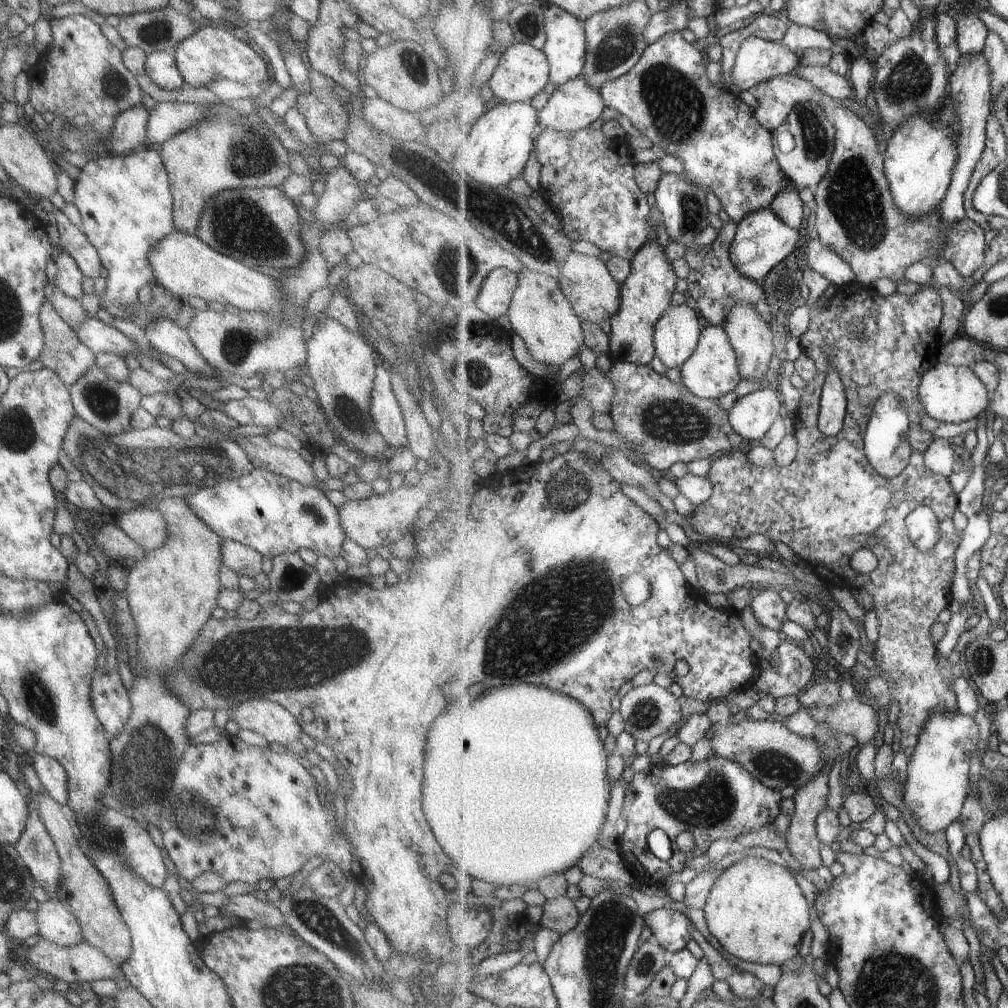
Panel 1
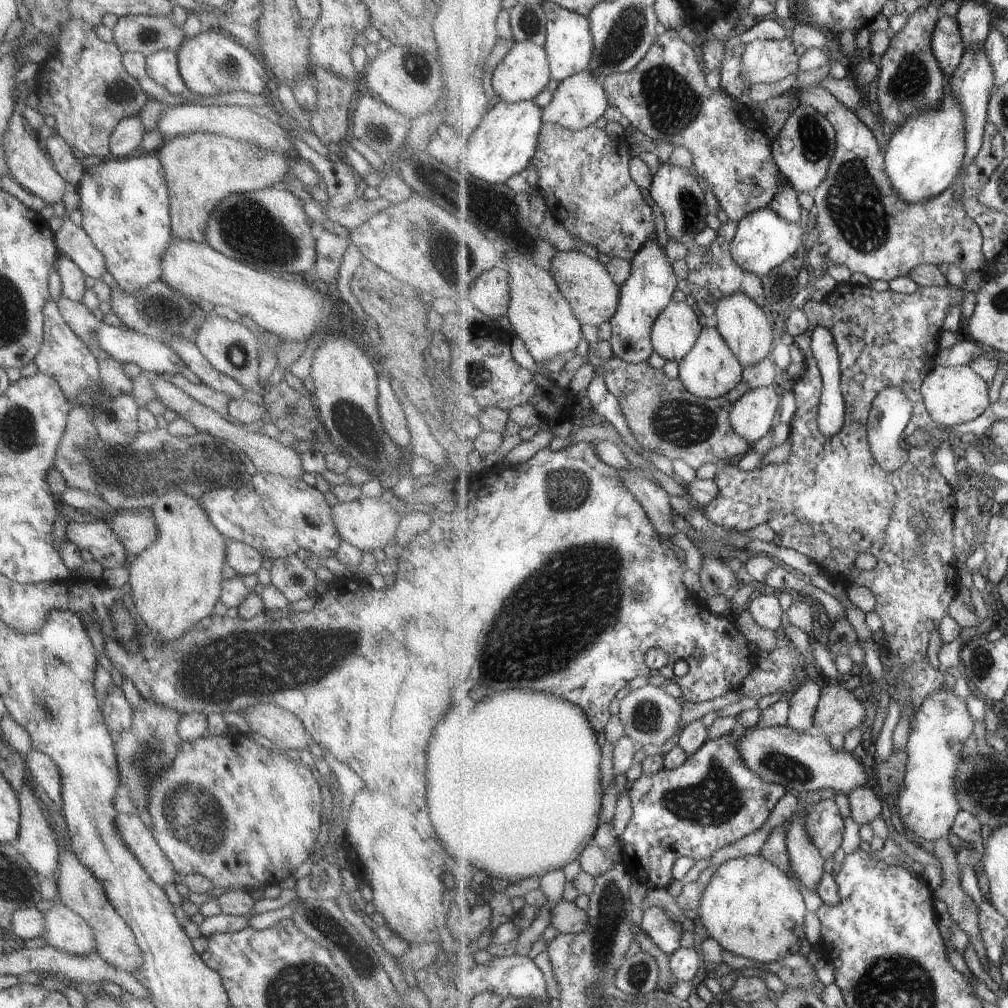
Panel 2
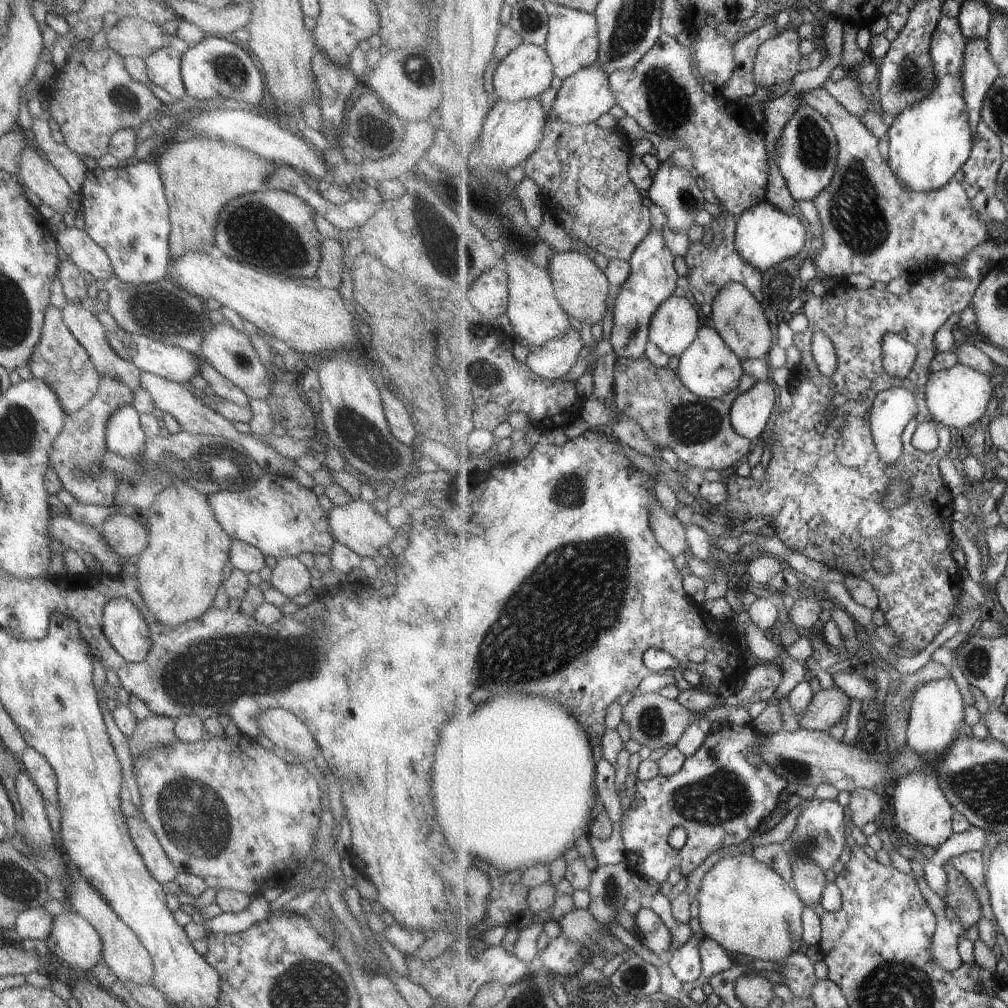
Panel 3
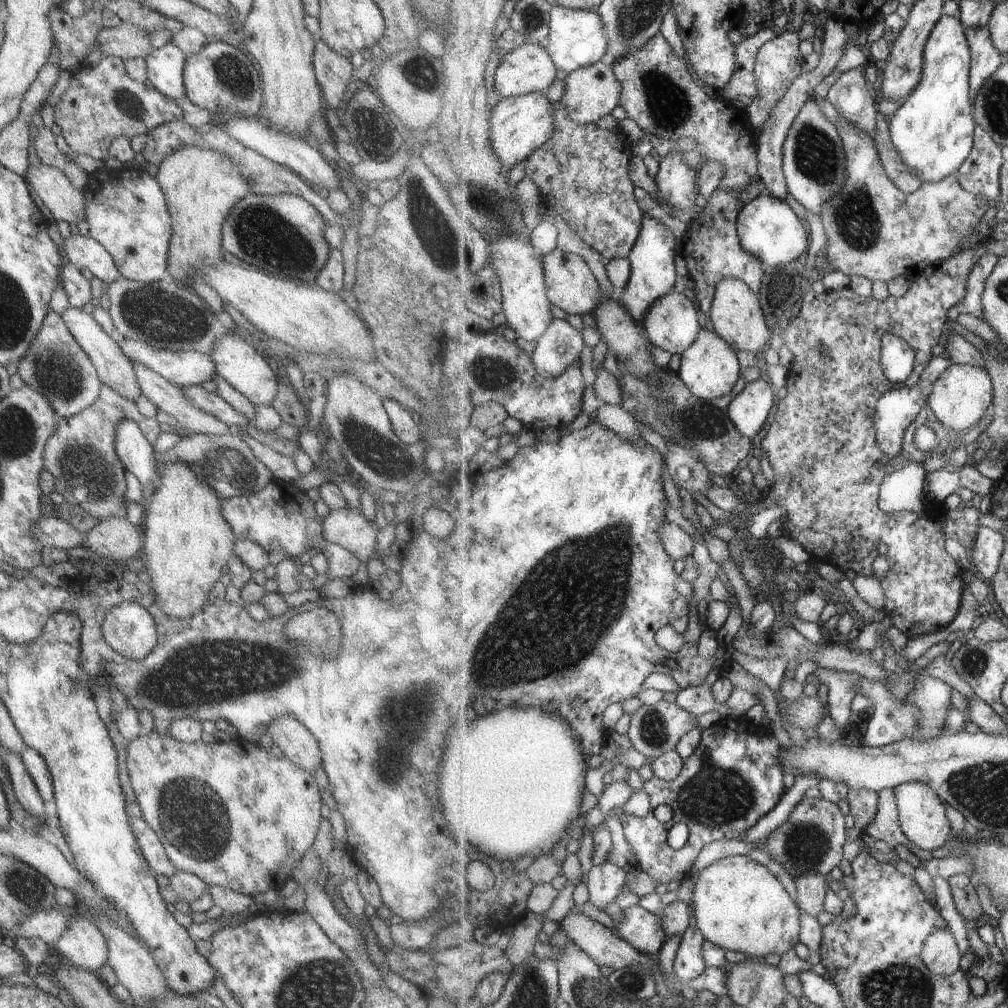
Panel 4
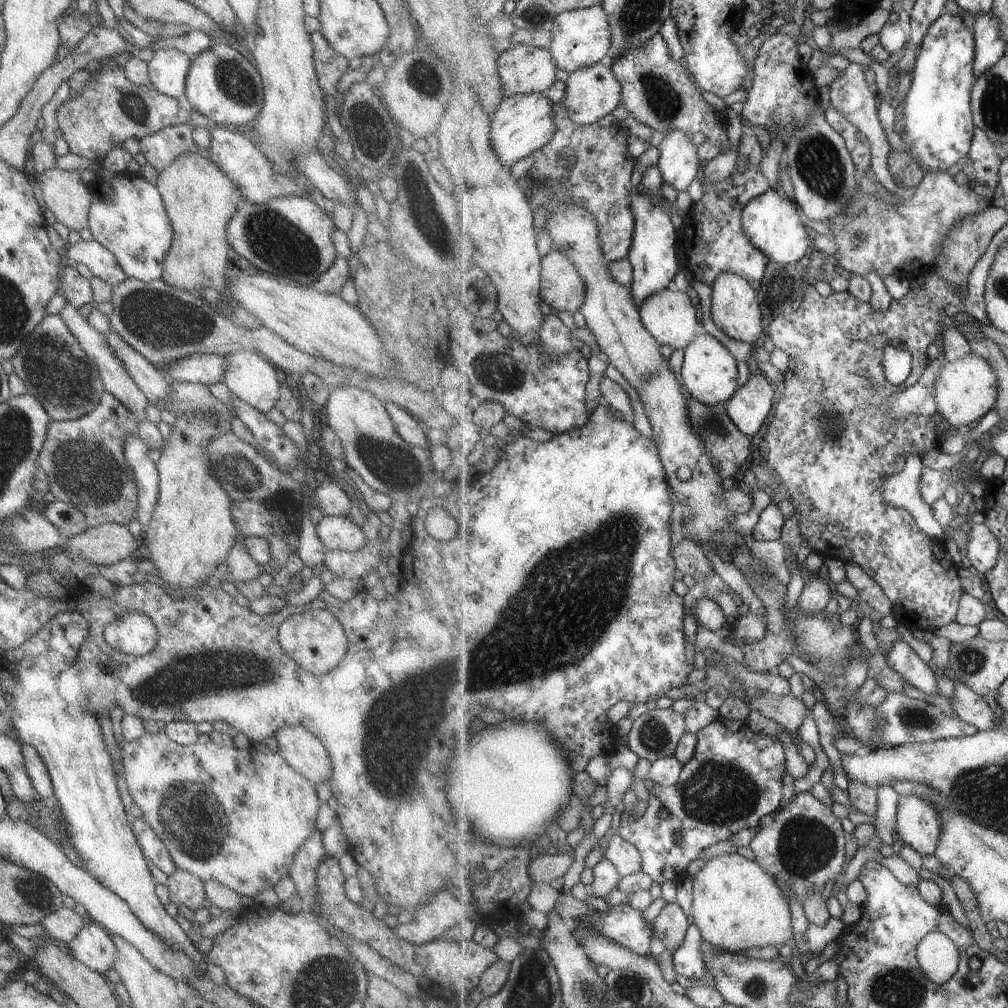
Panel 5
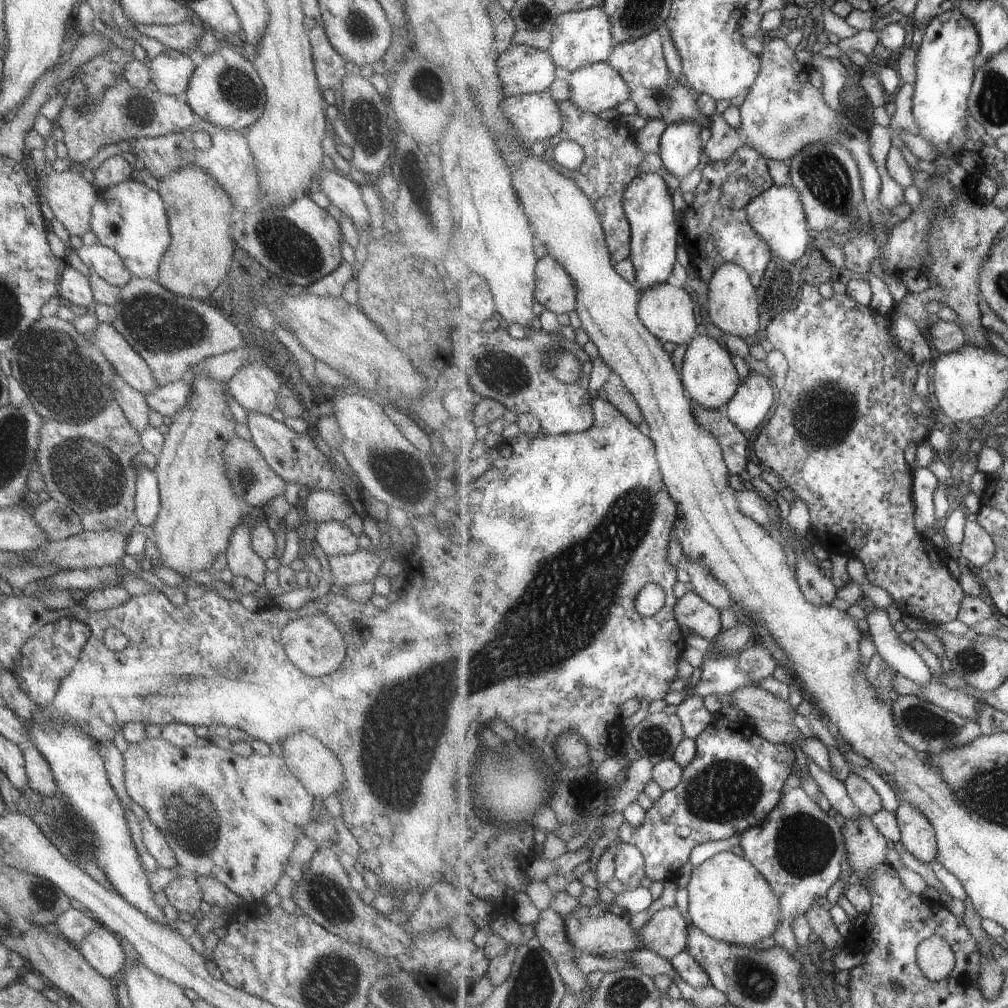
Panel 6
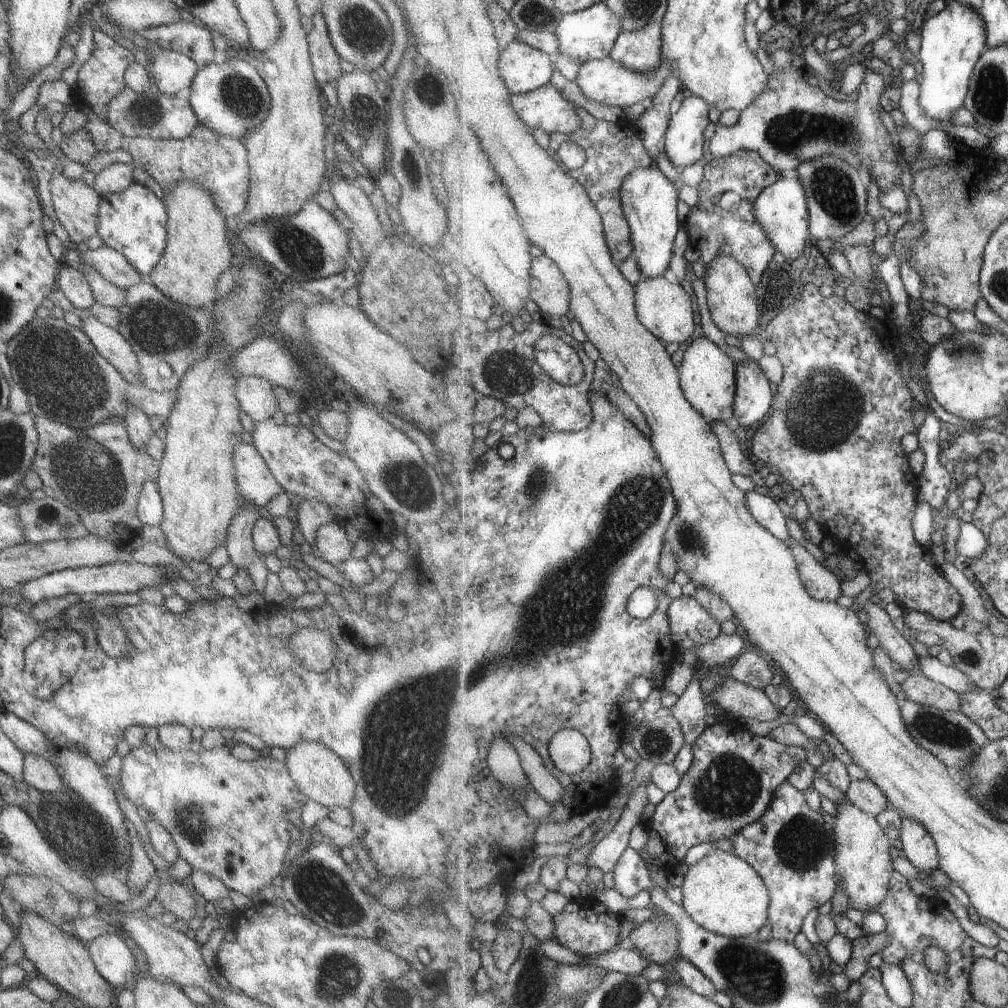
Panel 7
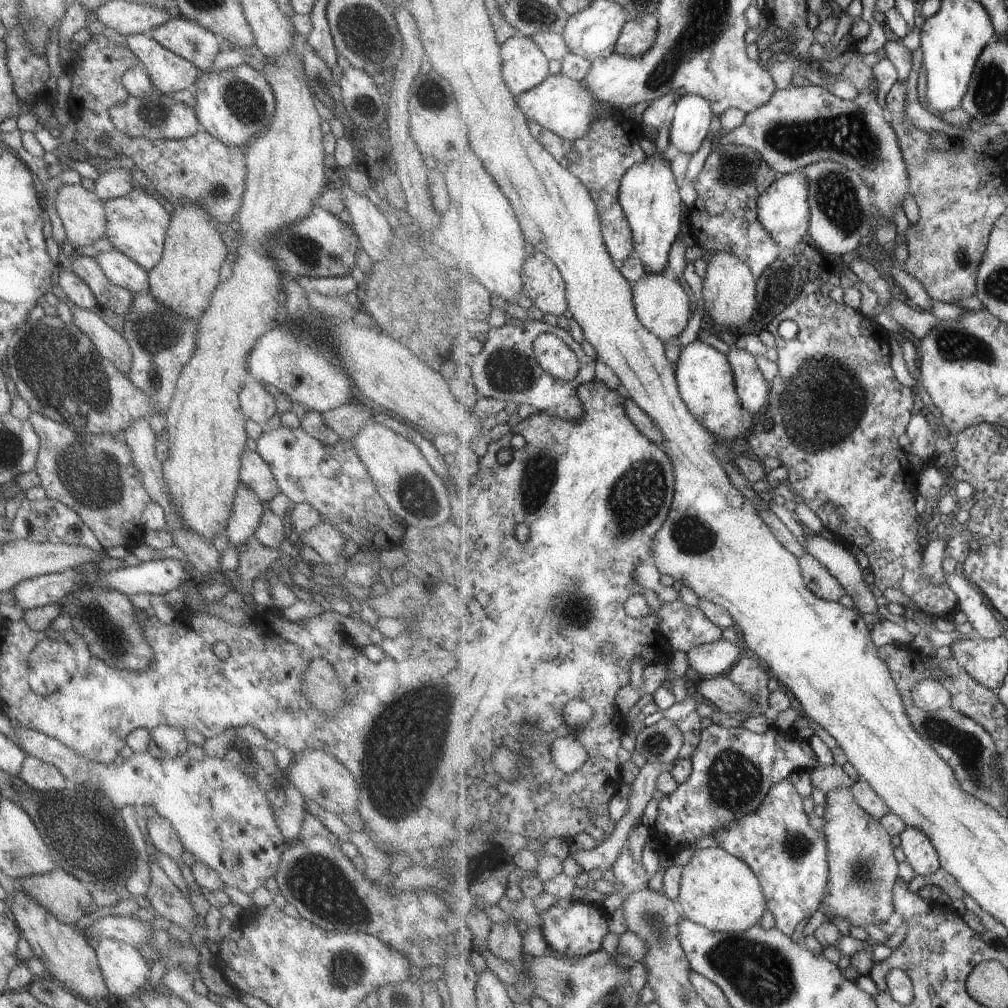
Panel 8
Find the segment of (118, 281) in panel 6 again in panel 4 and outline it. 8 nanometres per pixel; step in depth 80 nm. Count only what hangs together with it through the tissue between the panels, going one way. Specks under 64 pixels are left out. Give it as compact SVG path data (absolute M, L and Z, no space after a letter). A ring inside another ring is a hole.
M80 234L67 236L59 248L64 261L73 264L78 269L88 270L92 276L109 283L119 277L111 256L92 238Z

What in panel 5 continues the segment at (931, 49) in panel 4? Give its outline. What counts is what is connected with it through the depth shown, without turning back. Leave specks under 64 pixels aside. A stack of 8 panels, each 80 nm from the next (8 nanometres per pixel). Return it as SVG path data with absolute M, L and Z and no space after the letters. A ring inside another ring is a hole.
M944 12L922 40L913 73L911 88L904 100L903 130L899 133L919 164L939 172L959 162L971 152L976 124L972 92L976 74L974 30L961 15Z

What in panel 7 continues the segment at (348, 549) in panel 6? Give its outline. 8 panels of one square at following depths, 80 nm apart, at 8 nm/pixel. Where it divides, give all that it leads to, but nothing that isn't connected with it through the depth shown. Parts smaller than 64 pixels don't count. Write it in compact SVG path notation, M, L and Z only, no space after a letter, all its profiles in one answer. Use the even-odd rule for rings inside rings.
M337 520L316 528L314 541L320 557L334 566L349 556L353 546L345 537L344 526Z

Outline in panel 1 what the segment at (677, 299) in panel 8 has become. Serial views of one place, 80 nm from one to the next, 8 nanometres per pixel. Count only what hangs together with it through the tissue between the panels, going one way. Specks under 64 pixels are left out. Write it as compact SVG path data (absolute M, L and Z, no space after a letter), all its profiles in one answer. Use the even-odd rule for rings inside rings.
M683 303L671 306L658 321L654 336L656 356L667 368L681 368L698 348L701 335L699 314Z

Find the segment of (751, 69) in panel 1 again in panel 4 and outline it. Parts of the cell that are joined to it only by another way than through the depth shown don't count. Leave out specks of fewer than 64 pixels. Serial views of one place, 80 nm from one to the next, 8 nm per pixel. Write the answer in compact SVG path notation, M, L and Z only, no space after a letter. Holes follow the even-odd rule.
M786 28L783 31L779 31L777 38L766 42L758 52L756 60L758 95L754 96L751 104L742 106L744 117L747 118L747 123L751 127L759 128L769 120L772 109L790 91L794 80L797 80L797 77L803 74L803 68L801 68L803 56L801 55L801 50L799 50L801 40L799 32Z

